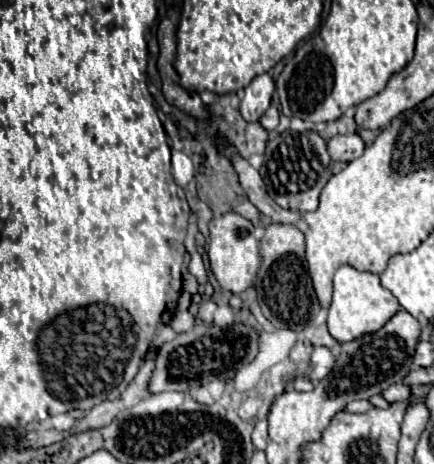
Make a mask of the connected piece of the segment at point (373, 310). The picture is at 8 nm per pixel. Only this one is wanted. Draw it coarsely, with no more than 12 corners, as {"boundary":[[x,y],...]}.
{"boundary":[[340,266],[328,330],[338,342],[382,328],[402,306],[372,272]]}

